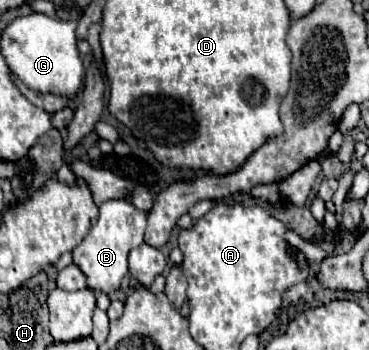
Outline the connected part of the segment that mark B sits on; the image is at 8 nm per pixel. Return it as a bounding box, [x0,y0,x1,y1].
[72,199,146,293]

